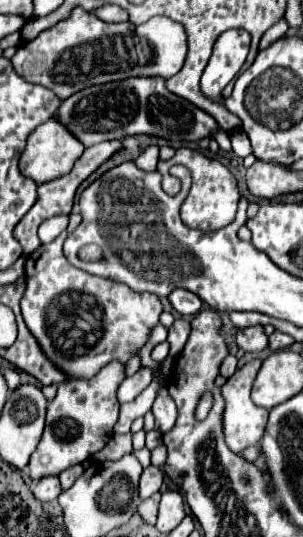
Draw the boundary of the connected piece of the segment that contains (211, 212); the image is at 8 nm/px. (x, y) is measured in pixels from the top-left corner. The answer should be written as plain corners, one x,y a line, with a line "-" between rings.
179,148
171,160
159,162
159,164
165,164
167,168
171,168
173,164
183,164
189,168
193,176
191,190
181,206
181,220
185,226
201,230
201,232
213,232
233,222
235,212
237,212
237,202
239,202
239,190
237,190
237,180
221,162
209,160
189,148

